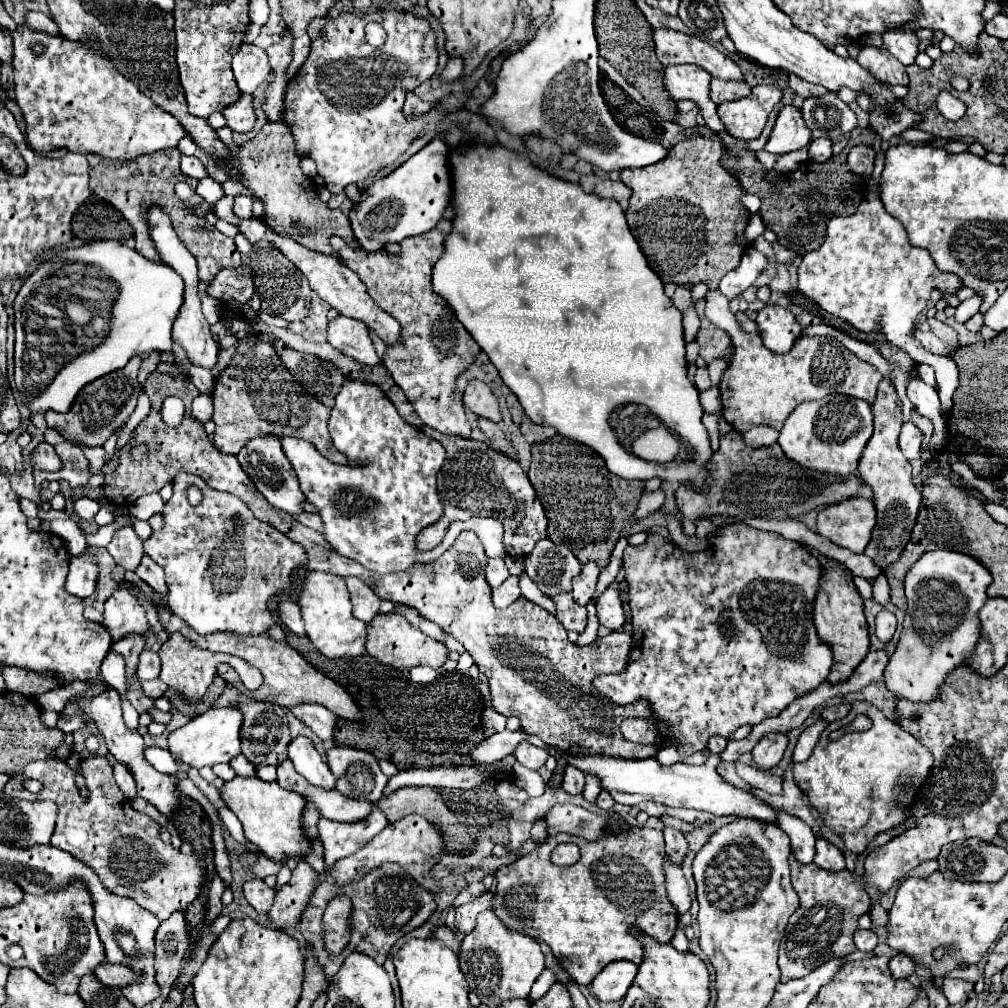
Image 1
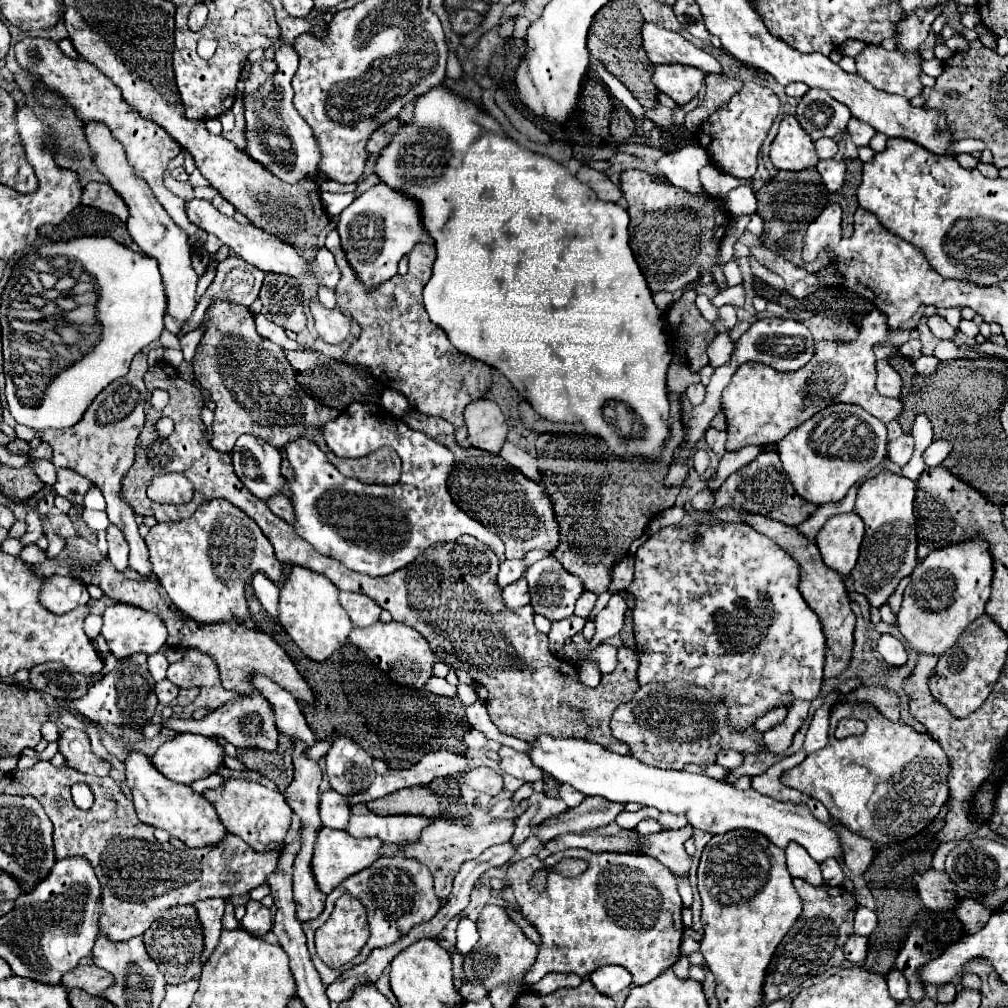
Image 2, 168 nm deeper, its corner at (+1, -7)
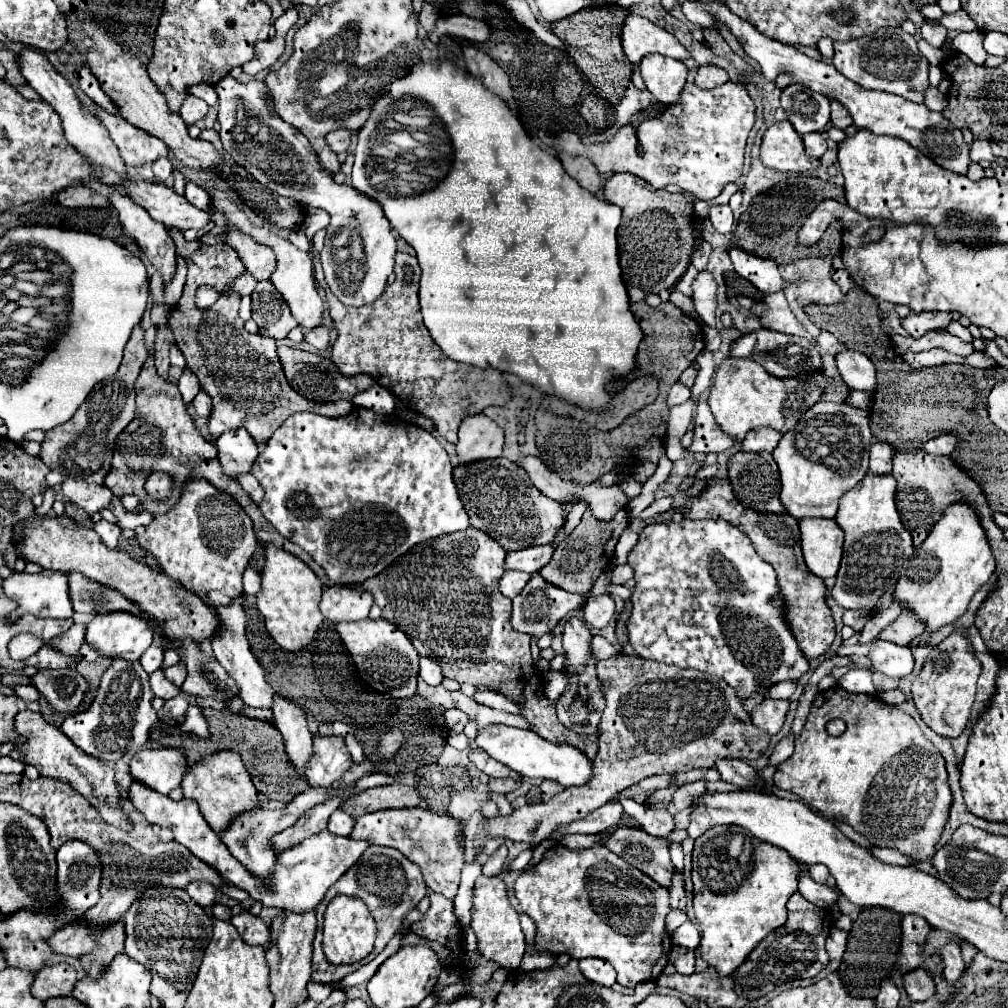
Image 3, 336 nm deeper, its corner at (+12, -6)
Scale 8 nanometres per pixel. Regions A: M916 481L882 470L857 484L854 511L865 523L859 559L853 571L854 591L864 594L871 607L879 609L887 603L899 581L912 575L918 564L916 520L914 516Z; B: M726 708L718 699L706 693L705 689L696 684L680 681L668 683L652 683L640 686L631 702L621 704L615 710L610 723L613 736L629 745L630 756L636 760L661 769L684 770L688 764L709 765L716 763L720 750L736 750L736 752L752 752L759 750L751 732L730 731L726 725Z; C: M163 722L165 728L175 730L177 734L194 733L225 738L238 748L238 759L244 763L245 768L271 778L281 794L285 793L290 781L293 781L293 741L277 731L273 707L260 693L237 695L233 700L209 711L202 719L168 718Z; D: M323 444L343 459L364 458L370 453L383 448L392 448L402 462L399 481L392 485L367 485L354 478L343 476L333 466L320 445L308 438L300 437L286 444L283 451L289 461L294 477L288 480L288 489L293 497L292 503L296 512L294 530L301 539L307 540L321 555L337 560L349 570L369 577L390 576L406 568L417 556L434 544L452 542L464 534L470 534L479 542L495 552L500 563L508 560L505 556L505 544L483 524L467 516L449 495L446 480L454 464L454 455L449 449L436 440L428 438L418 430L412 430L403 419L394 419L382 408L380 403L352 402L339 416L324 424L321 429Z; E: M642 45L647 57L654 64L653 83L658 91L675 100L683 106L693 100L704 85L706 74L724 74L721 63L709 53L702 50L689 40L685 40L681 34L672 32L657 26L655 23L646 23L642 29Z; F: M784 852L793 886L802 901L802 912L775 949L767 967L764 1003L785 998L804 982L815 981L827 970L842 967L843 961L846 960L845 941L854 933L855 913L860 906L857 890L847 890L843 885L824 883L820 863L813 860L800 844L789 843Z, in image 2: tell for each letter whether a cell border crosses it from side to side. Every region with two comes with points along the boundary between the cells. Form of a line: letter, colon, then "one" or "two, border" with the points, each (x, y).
A: one
B: one
C: two, border (280, 735), (279, 742), (274, 751), (238, 751)
D: one
E: two, border (654, 65), (663, 63), (692, 65), (700, 69), (705, 75)
F: two, border (792, 877), (801, 877), (811, 884), (823, 883)

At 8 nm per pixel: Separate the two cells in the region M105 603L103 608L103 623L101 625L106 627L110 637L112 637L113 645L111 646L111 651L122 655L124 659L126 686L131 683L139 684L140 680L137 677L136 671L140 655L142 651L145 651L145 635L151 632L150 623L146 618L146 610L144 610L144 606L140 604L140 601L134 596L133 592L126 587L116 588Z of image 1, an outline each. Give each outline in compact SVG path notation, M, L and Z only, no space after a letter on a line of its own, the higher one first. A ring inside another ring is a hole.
M116 588L105 603L101 625L110 633L112 642L134 634L145 636L151 632L144 606L128 588Z
M134 634L123 638L122 640L113 642L111 651L120 655L125 662L125 678L126 686L131 683L139 684L140 680L137 677L136 671L139 664L139 658L144 649L145 636Z

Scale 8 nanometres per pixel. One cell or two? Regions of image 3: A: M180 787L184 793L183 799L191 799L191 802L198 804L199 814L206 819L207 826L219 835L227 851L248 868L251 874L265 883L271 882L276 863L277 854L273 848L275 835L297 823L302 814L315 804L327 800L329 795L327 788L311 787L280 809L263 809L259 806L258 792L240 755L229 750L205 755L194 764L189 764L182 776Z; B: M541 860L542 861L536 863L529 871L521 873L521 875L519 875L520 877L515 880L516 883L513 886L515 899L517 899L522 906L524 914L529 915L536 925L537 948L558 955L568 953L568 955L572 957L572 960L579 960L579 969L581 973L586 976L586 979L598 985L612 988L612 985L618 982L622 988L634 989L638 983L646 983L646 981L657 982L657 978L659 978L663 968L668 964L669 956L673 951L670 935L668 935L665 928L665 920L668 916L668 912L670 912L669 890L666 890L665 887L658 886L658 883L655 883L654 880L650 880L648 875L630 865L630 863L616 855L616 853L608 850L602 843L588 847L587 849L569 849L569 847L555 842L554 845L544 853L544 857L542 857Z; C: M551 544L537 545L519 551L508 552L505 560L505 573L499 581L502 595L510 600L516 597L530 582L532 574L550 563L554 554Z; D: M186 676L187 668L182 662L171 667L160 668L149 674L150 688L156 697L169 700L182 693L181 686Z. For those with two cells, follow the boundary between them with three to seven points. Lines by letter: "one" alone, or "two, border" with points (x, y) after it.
A: two, border (259, 806), (240, 812), (226, 825), (219, 836)
B: two, border (579, 960), (586, 957), (605, 959), (613, 967), (617, 981)
C: two, border (505, 571), (516, 569), (531, 574)
D: two, border (163, 668), (163, 674), (180, 686)

